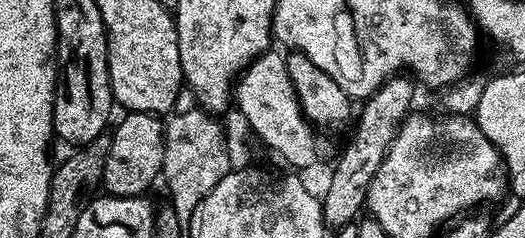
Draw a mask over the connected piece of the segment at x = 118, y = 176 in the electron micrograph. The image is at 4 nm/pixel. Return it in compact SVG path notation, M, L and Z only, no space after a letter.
M126 112L124 116L117 130L112 130L113 142L107 151L101 185L111 197L139 197L148 194L153 180L162 176L165 127L162 118L152 113Z

